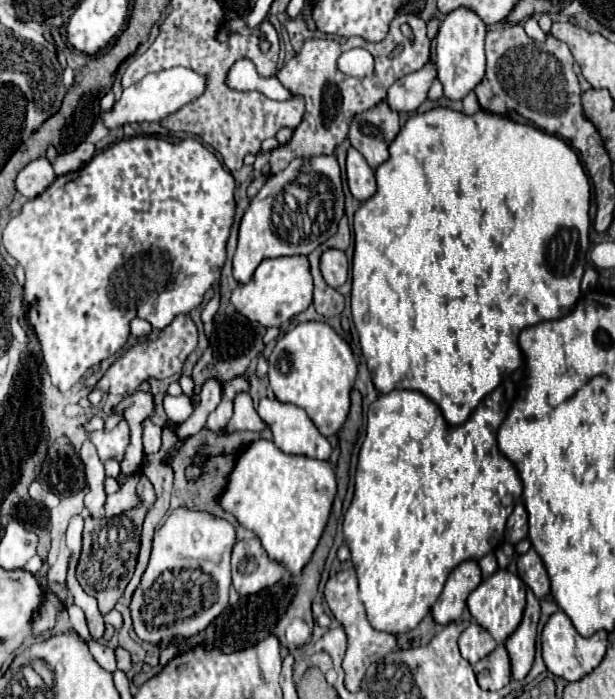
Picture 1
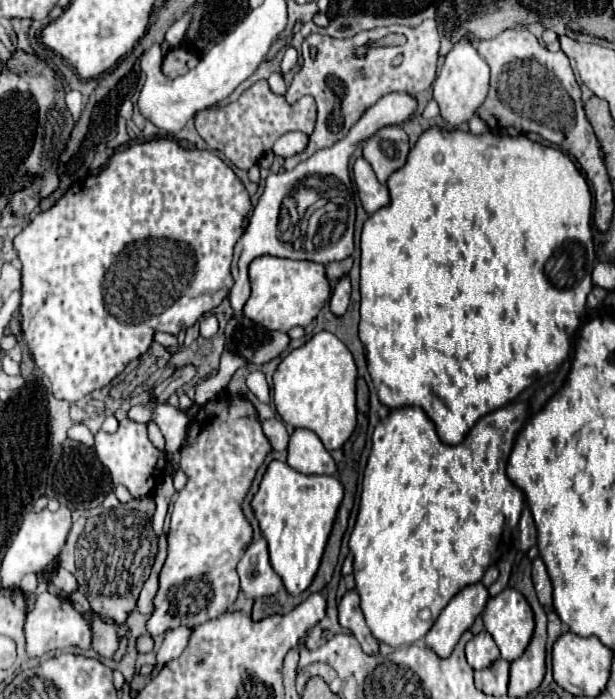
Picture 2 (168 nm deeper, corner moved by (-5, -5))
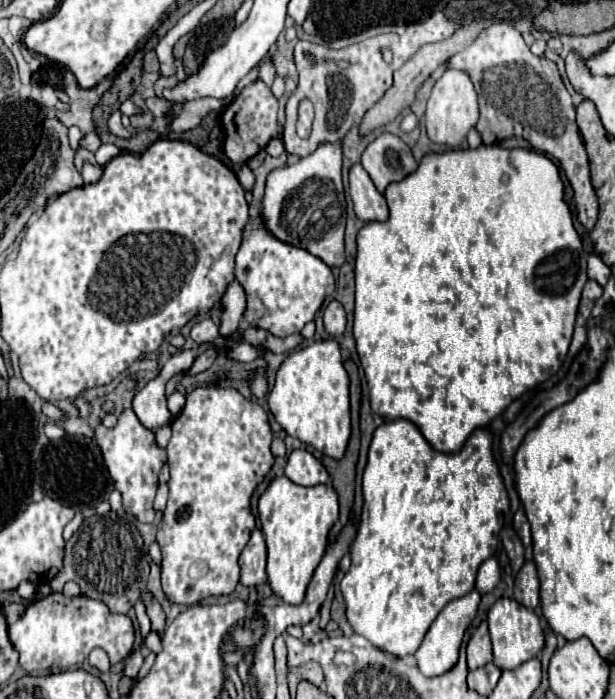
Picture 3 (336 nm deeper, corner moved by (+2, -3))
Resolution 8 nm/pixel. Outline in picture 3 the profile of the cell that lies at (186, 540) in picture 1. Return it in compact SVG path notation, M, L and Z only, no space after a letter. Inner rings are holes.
M202 386L186 396L184 410L172 422L172 438L166 448L170 496L156 534L162 550L162 590L168 602L192 606L208 596L228 596L234 592L240 576L238 556L254 528L250 496L274 464L270 442L272 430L266 412L258 402L246 400L236 388Z

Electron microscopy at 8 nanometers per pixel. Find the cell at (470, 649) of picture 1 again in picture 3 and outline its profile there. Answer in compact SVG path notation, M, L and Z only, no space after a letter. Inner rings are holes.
M486 621L480 622L480 626L470 636L468 646L466 646L466 656L468 656L468 668L470 670L476 670L476 668L480 668L492 660L492 646L490 646Z

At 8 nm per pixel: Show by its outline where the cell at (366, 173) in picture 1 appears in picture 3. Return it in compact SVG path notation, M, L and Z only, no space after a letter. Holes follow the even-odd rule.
M354 164L350 168L350 196L354 202L354 212L360 220L382 222L388 218L388 206L384 196L376 190L368 172L360 164Z

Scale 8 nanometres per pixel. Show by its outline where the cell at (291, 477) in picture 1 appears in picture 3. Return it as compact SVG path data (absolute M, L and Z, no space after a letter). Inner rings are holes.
M276 476L258 498L258 518L268 546L270 588L284 602L300 604L316 566L326 554L328 532L338 518L338 494L328 484L298 486L286 476Z

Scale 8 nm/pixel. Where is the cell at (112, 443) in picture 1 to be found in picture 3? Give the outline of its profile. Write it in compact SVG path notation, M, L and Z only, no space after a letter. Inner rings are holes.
M124 410L114 428L104 428L102 424L96 428L96 444L104 456L116 490L122 494L124 510L136 516L140 522L152 522L152 502L158 488L158 474L166 462L166 452L154 444L154 432L144 428L132 410Z

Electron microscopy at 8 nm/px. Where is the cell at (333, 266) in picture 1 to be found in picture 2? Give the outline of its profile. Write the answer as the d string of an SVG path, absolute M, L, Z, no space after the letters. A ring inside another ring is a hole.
M343 276L341 280L339 280L339 284L335 286L335 290L333 290L333 296L331 296L331 312L335 314L335 316L343 316L345 314L345 310L347 310L347 306L349 306L349 294L351 294L351 286L349 286L349 278L347 276Z

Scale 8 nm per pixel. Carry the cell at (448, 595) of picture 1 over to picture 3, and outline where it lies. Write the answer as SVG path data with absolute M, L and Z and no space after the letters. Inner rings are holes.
M472 590L470 594L466 594L462 598L456 598L456 600L448 602L442 608L442 612L436 616L436 620L428 628L428 632L426 632L420 648L414 654L414 658L418 662L418 668L420 668L420 672L424 676L440 676L440 674L444 674L446 670L450 670L458 662L458 650L460 650L462 636L464 636L466 628L470 626L472 618L476 616L478 604L480 604L480 594L476 590Z

